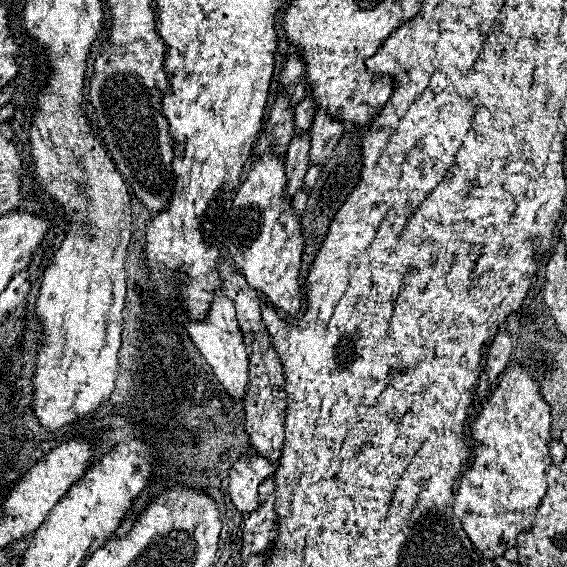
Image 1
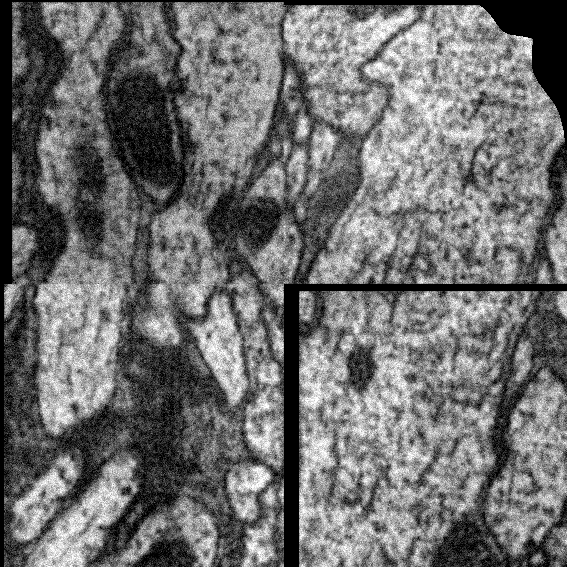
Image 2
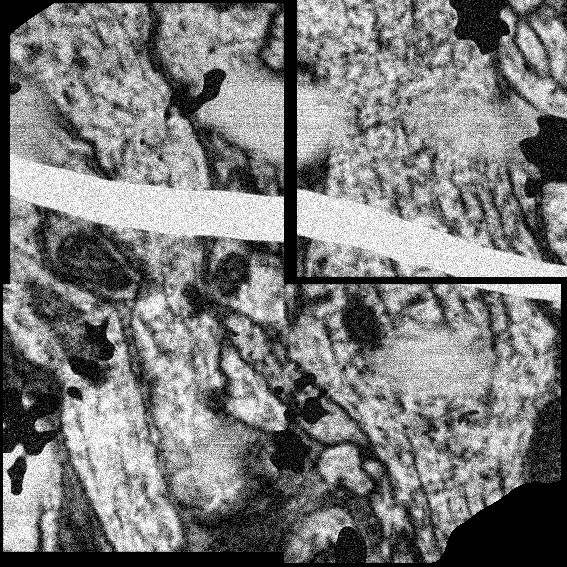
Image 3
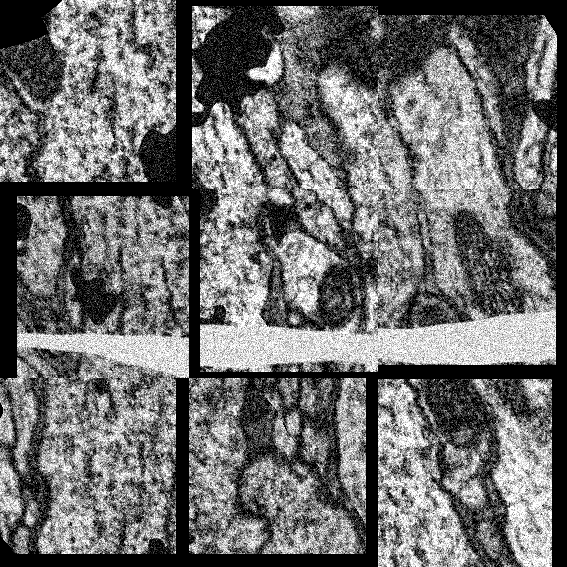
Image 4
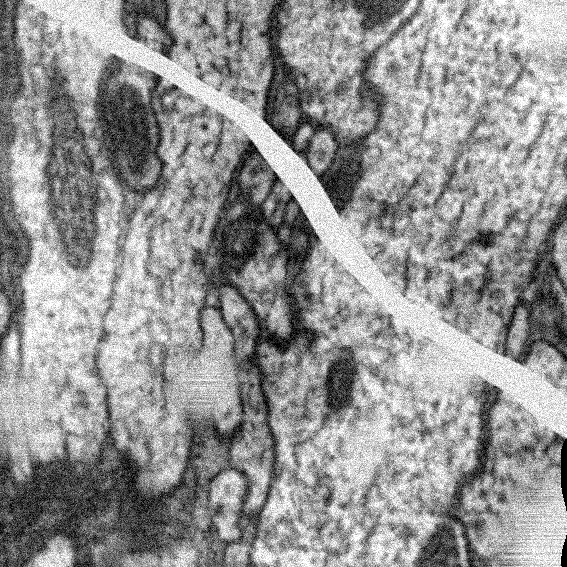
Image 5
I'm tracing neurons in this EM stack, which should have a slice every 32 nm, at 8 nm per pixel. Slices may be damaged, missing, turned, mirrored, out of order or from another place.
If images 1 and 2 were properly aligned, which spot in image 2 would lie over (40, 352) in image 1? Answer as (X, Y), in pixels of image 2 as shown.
(44, 345)

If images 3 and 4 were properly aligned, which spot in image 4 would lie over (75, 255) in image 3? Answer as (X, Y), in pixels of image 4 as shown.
(467, 426)

